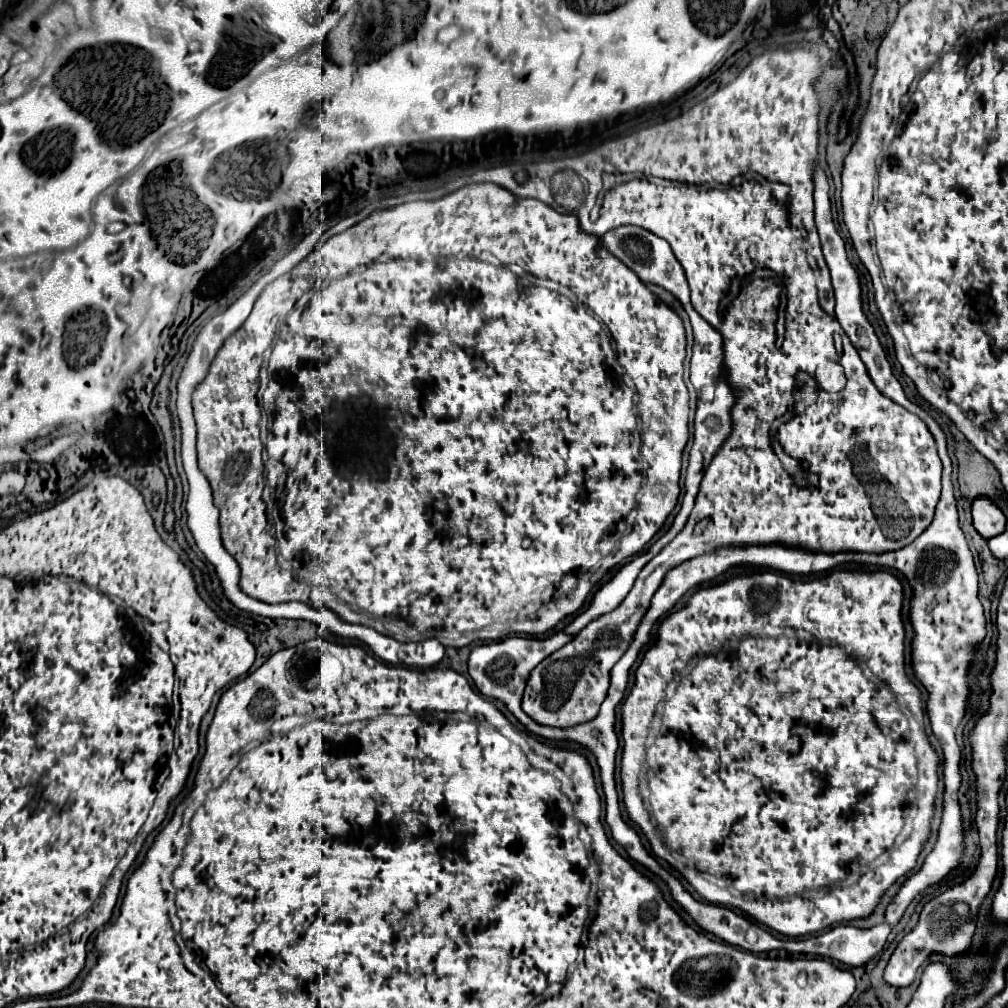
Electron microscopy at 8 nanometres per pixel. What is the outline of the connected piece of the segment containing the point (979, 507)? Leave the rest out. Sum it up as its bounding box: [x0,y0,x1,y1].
[972,496,1006,538]

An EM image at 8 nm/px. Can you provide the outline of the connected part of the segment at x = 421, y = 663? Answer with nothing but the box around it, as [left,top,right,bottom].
[378,634,444,668]

